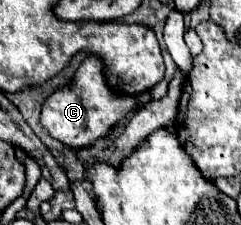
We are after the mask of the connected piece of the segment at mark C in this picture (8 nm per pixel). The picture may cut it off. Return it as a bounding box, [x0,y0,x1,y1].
[41,54,135,146]

